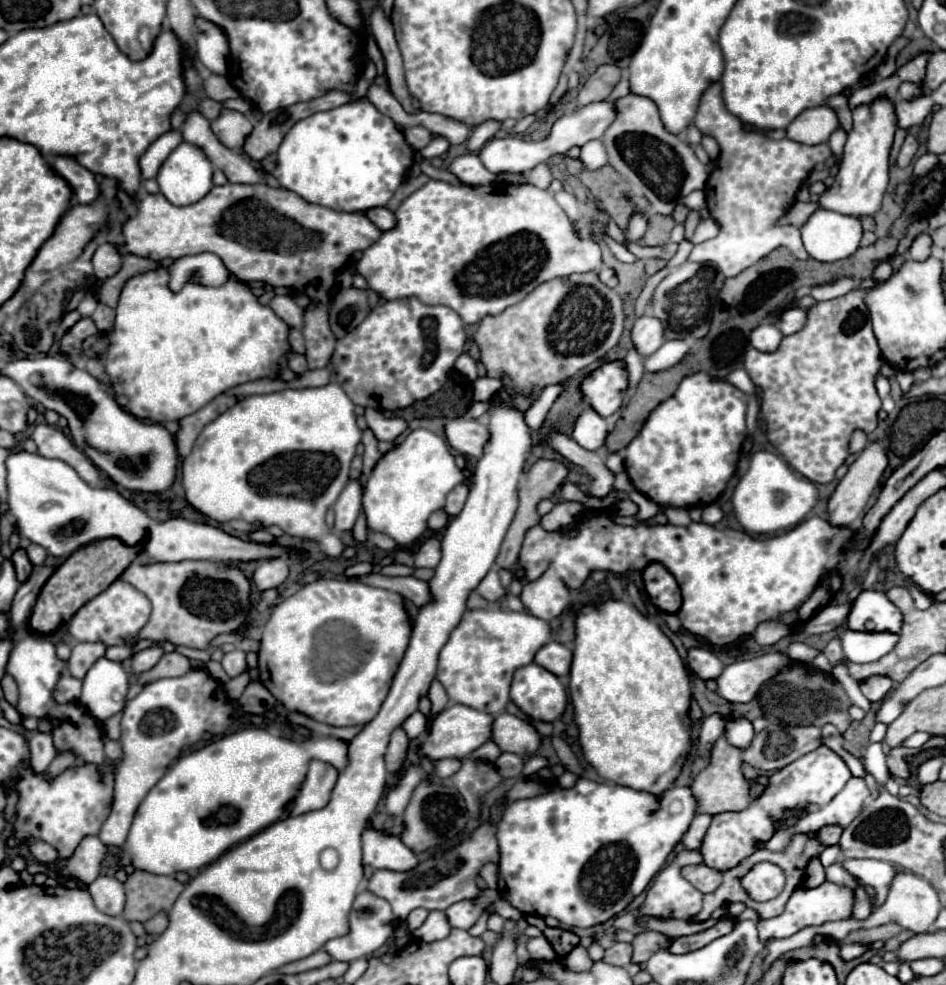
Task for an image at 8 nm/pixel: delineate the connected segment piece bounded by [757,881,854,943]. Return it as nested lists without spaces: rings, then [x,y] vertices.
[[[830,881],[822,883],[816,889],[806,889],[806,887],[798,887],[792,895],[792,899],[786,905],[786,911],[778,917],[761,920],[757,924],[758,935],[763,943],[768,939],[778,939],[778,937],[790,937],[794,933],[798,933],[800,929],[808,927],[808,925],[822,925],[826,921],[838,921],[838,919],[848,919],[852,915],[852,907],[854,907],[854,891],[846,889],[846,887],[838,887]]]

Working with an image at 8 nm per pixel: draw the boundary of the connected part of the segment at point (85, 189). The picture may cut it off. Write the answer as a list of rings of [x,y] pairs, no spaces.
[[[56,155],[50,157],[50,163],[70,183],[70,187],[74,189],[74,197],[80,203],[92,203],[100,195],[100,187],[94,181],[94,175],[86,167],[82,167],[74,157]]]

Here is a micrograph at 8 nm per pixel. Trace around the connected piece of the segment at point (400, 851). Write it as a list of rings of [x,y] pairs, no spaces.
[[[368,827],[362,835],[364,865],[390,871],[412,871],[418,865],[418,857],[400,841],[398,835],[386,835]]]

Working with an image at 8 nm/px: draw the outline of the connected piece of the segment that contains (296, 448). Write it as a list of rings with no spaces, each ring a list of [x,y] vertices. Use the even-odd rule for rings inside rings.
[[[334,381],[328,383],[328,385],[324,385],[324,387],[318,387],[318,389],[284,389],[284,391],[268,393],[268,395],[250,395],[250,397],[244,397],[240,403],[236,403],[234,407],[230,407],[228,411],[224,411],[218,419],[214,419],[212,423],[208,423],[202,429],[202,433],[198,435],[198,439],[194,443],[192,453],[182,461],[182,485],[184,485],[184,491],[186,491],[186,499],[200,513],[204,513],[206,517],[210,517],[210,519],[214,519],[218,523],[226,523],[226,521],[232,521],[232,519],[242,519],[242,521],[248,521],[248,523],[260,525],[260,527],[278,525],[288,535],[302,537],[302,539],[310,539],[310,541],[318,543],[324,555],[328,555],[328,557],[342,557],[344,543],[334,533],[334,529],[326,525],[324,517],[326,517],[328,507],[338,499],[338,495],[342,493],[342,489],[348,483],[350,463],[352,463],[352,459],[356,455],[356,447],[358,447],[360,439],[362,439],[362,431],[356,425],[354,403],[342,391],[342,387],[338,387],[338,383],[334,383]]]

